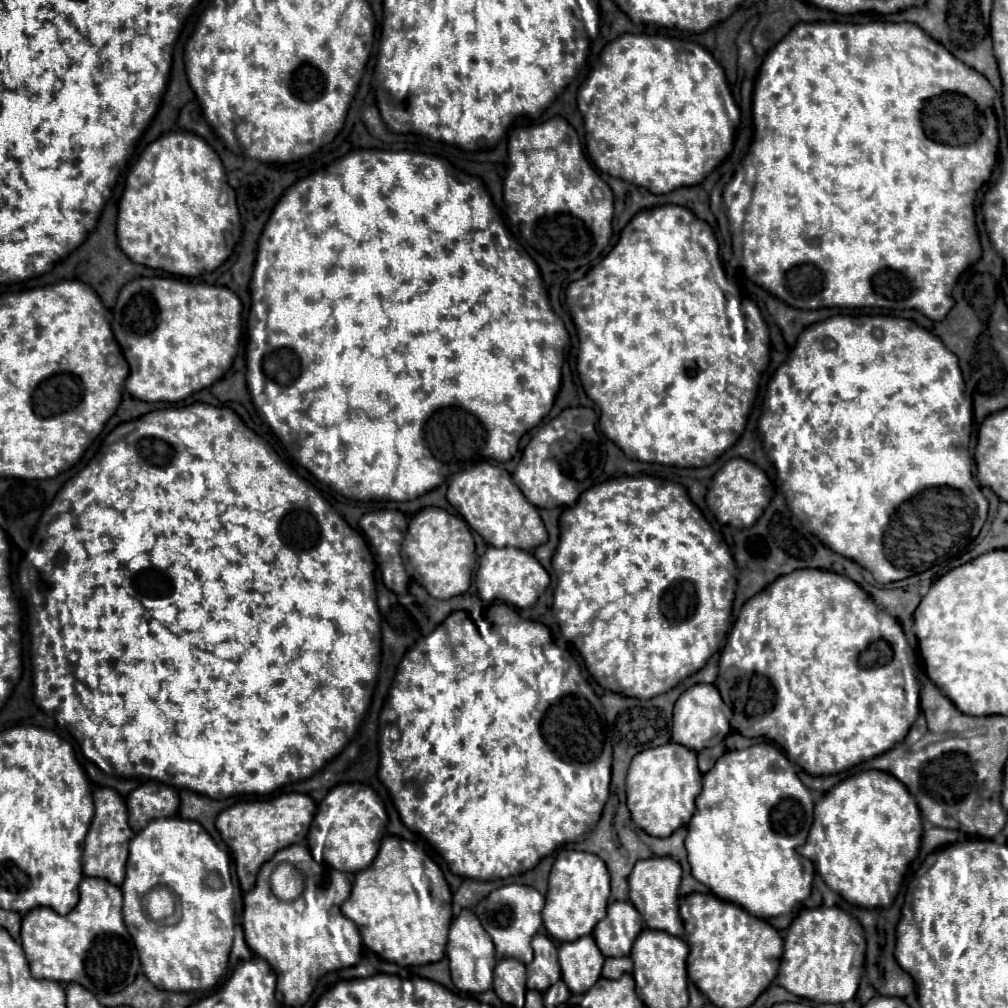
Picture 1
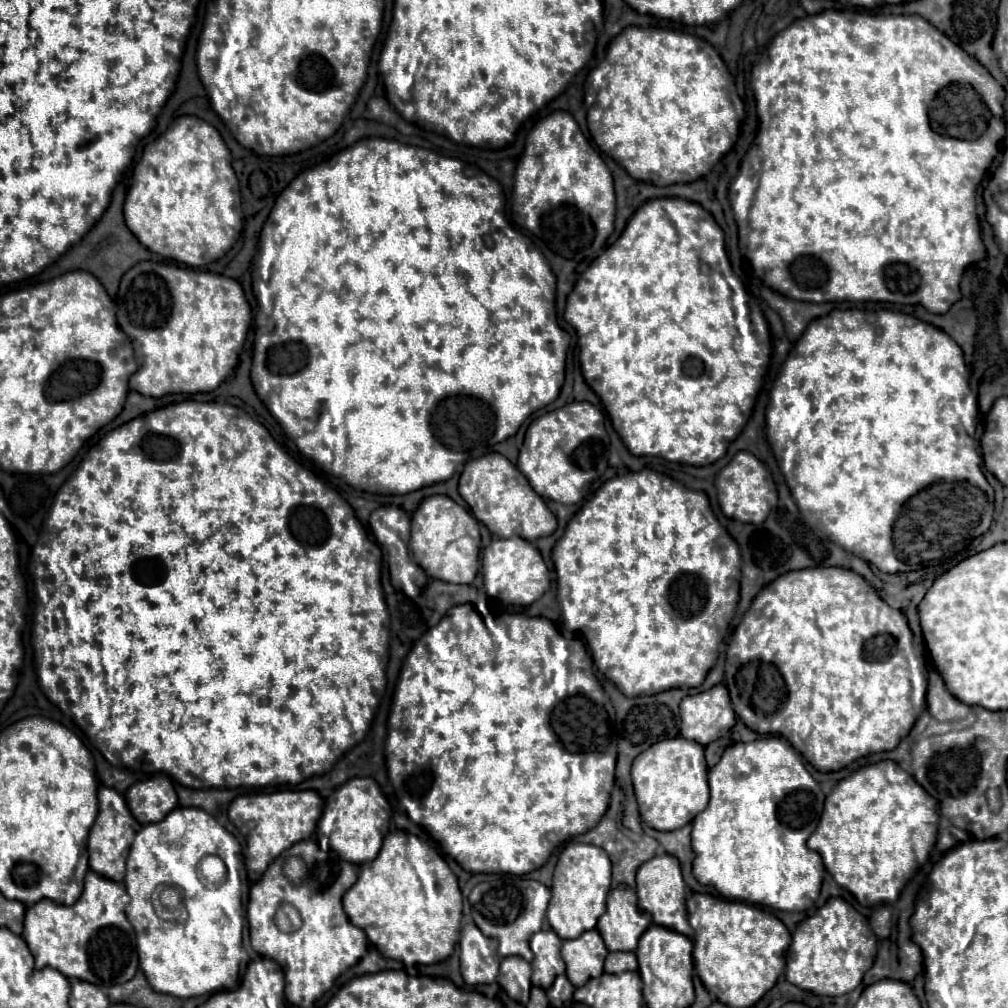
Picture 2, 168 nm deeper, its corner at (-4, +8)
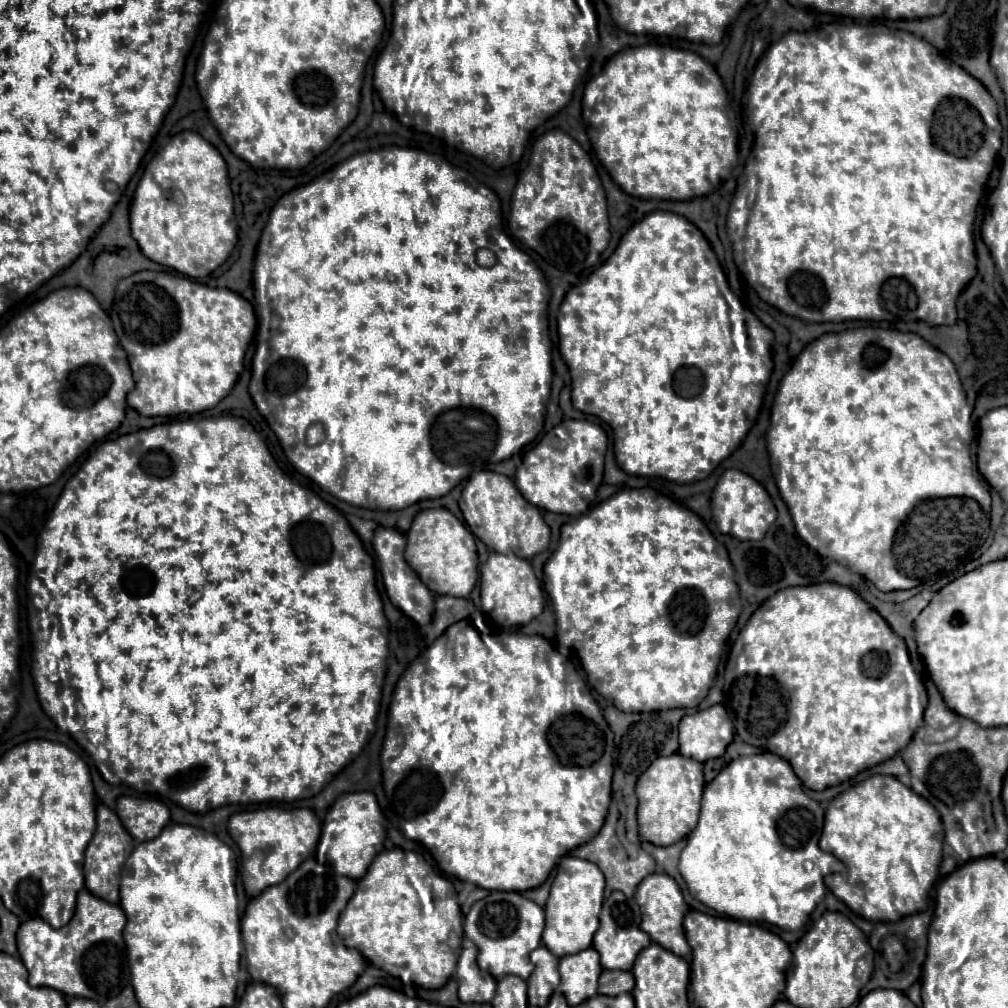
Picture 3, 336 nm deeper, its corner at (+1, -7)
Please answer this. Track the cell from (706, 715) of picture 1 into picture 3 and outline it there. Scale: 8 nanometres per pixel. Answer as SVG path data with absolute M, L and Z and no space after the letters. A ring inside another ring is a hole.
M722 704L710 706L696 714L688 714L678 726L680 754L706 762L724 754L734 738L734 724Z

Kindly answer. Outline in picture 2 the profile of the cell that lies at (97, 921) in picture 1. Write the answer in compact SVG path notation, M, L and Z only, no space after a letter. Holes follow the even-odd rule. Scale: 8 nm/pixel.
M87 871L83 893L77 903L61 905L43 899L31 905L25 912L23 939L35 957L35 969L53 967L65 977L83 979L97 987L129 981L139 967L135 931L125 915L129 901L123 883Z

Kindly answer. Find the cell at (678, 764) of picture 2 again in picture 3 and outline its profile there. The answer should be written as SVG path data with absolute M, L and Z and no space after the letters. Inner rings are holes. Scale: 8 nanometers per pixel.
M680 754L656 758L636 784L640 836L656 846L676 844L678 840L686 838L698 824L702 790L704 774L700 762L688 760Z

